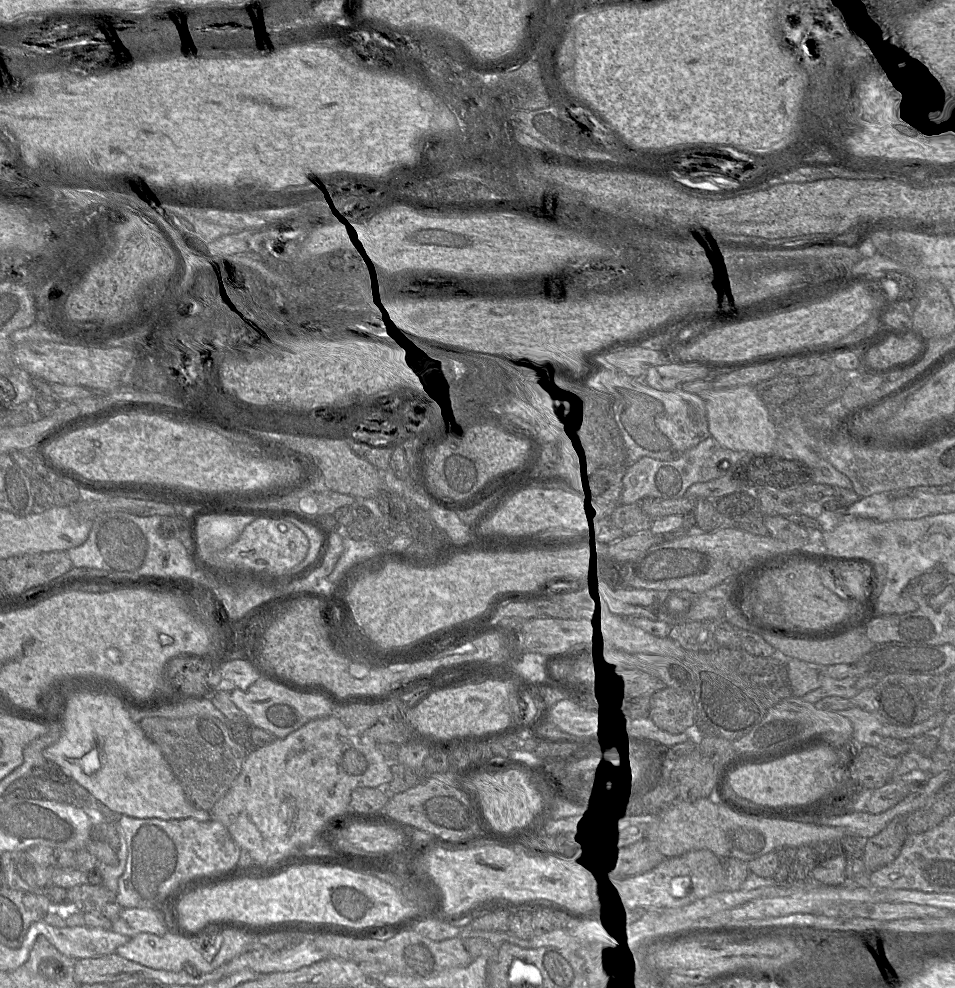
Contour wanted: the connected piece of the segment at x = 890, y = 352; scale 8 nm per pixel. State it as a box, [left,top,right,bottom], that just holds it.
[867,336,925,369]

